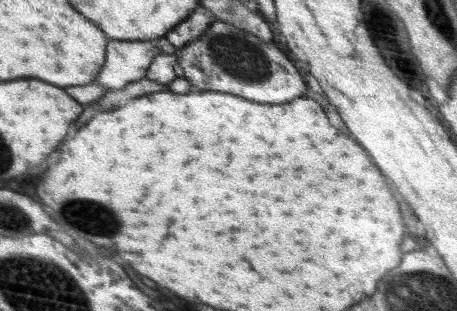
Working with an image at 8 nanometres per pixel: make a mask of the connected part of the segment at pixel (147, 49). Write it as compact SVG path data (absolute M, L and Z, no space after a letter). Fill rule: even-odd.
M114 40L108 43L107 64L94 83L110 89L121 89L131 82L146 77L154 56L162 54L152 40Z

